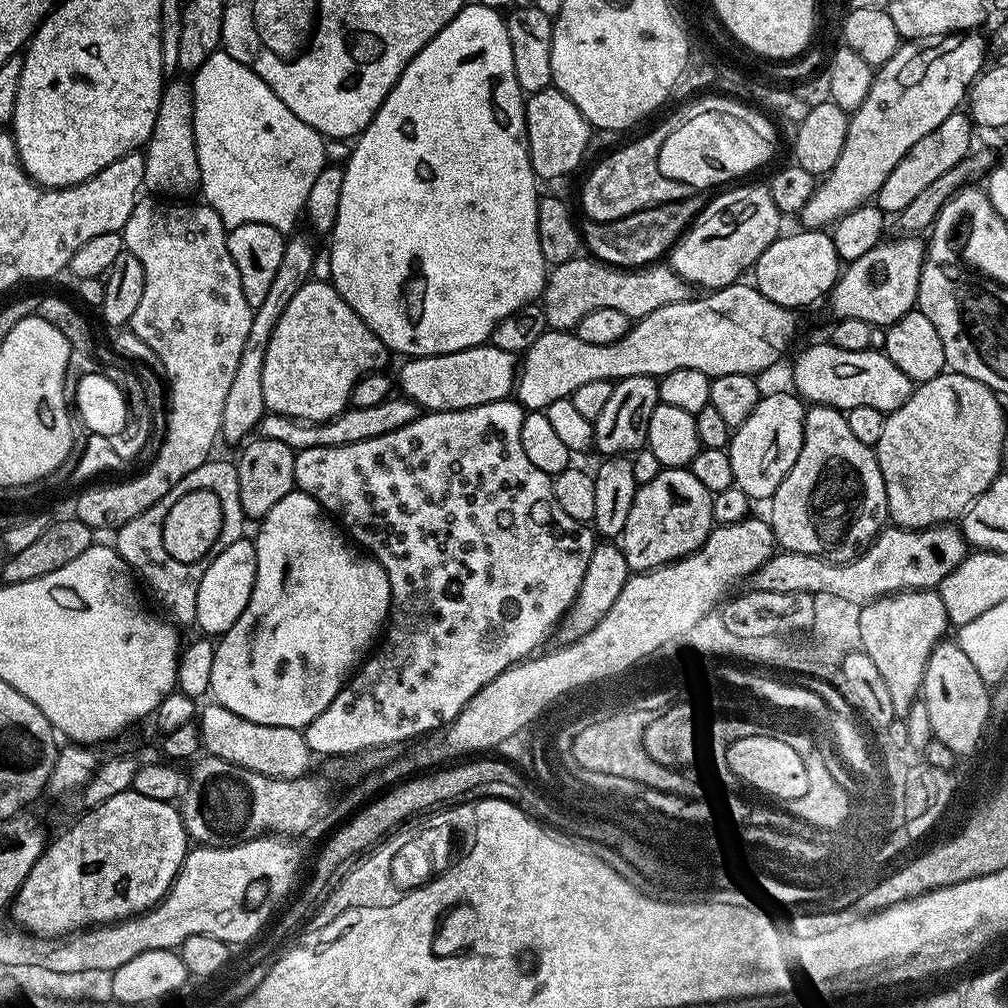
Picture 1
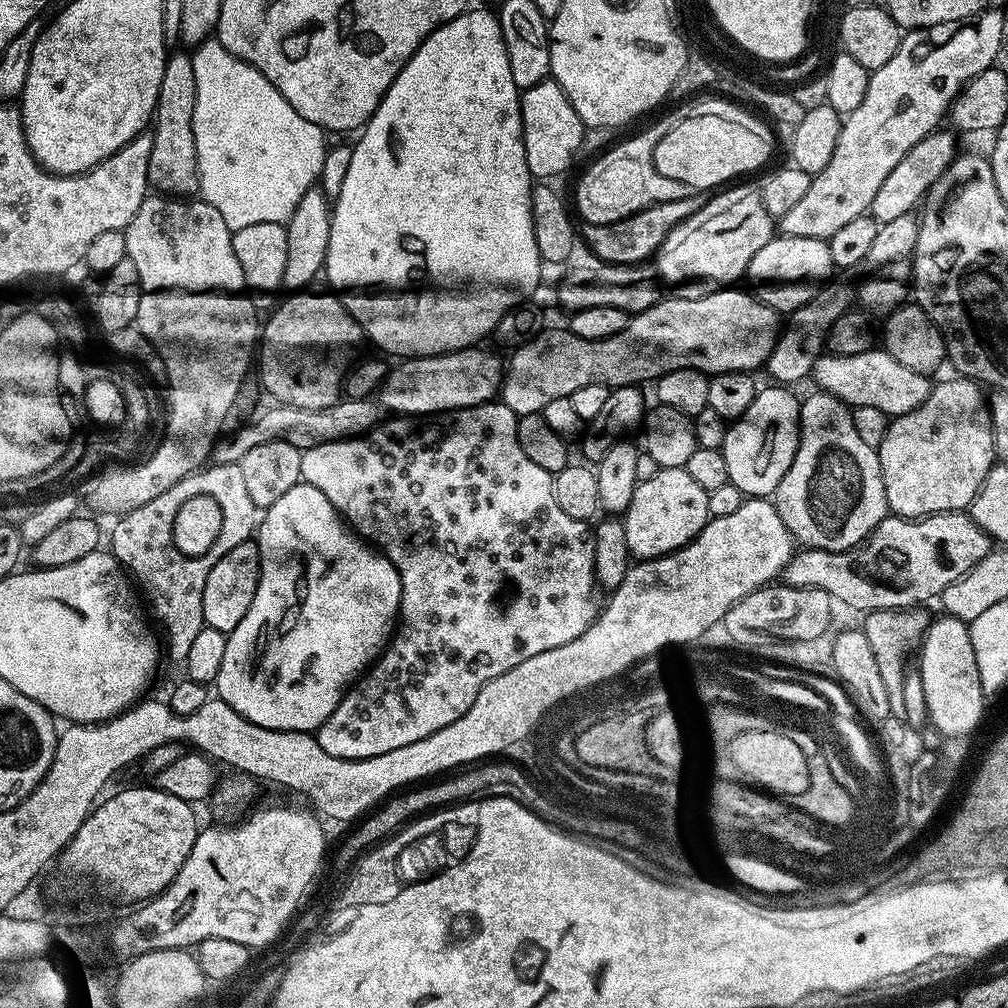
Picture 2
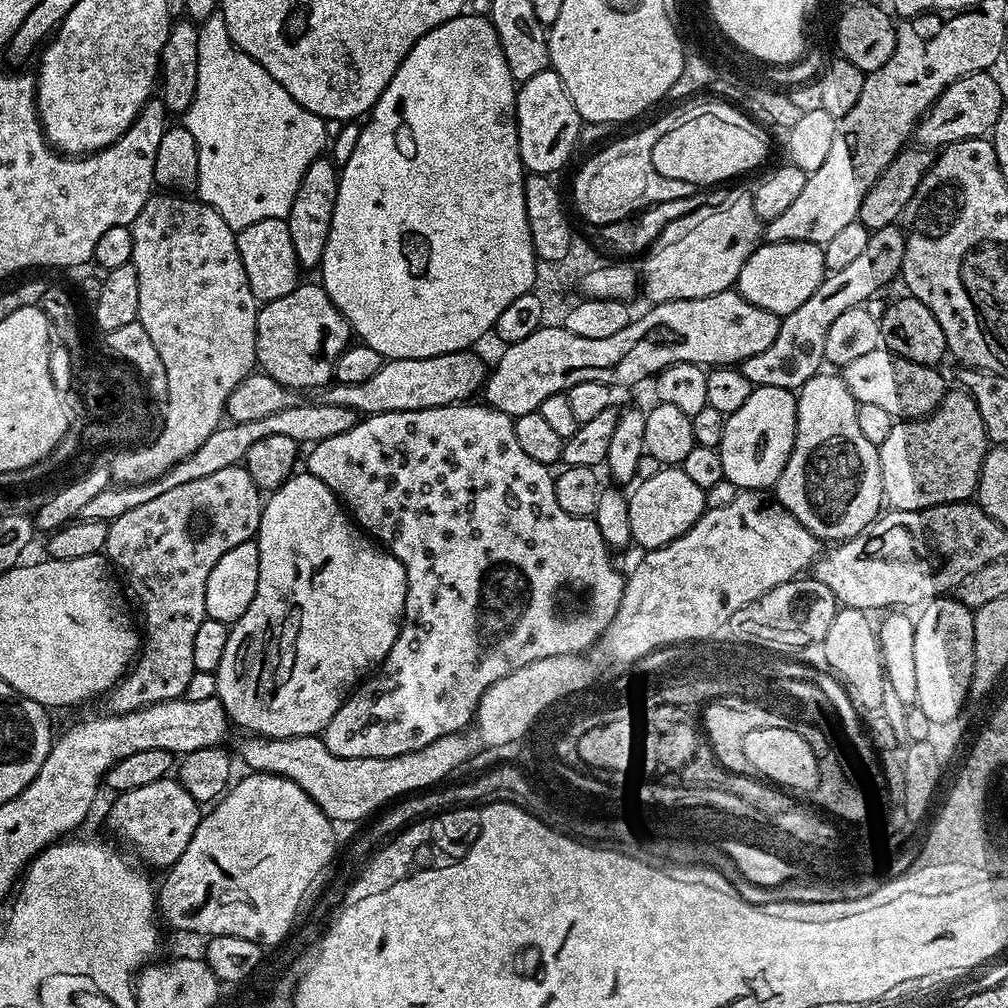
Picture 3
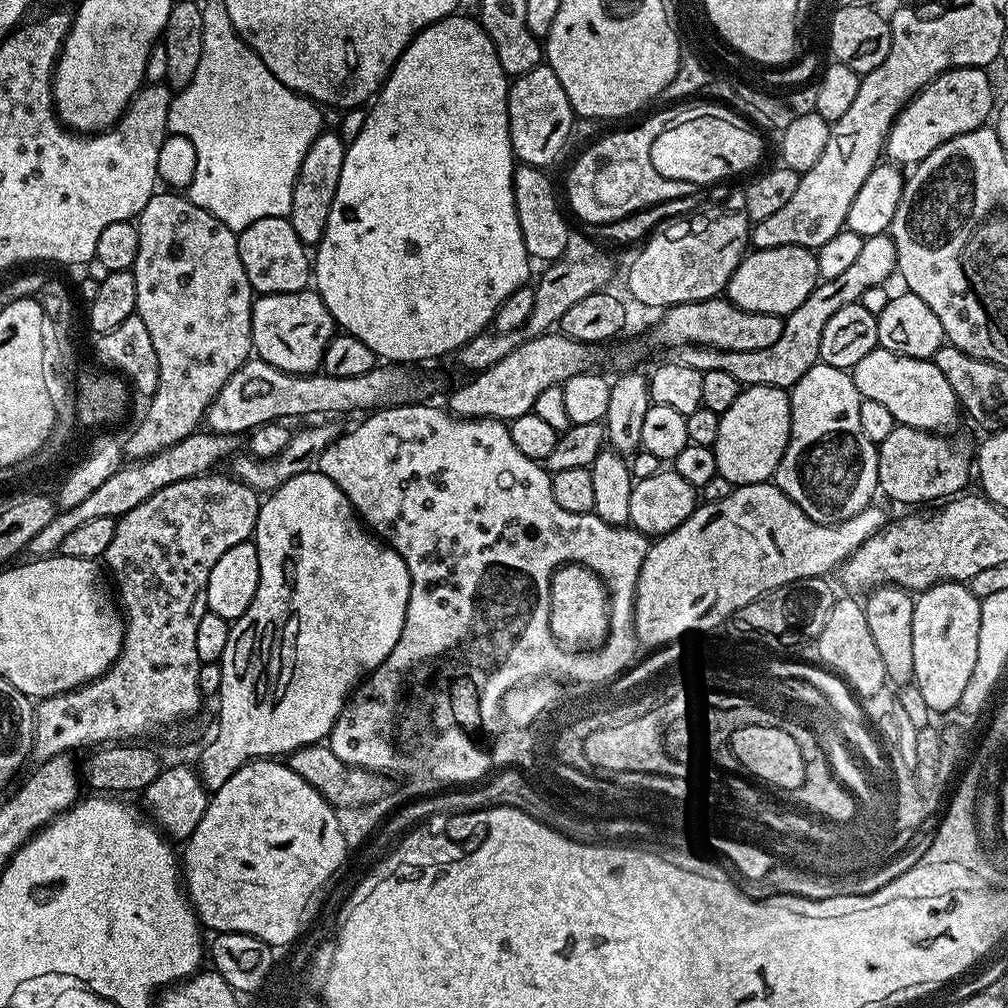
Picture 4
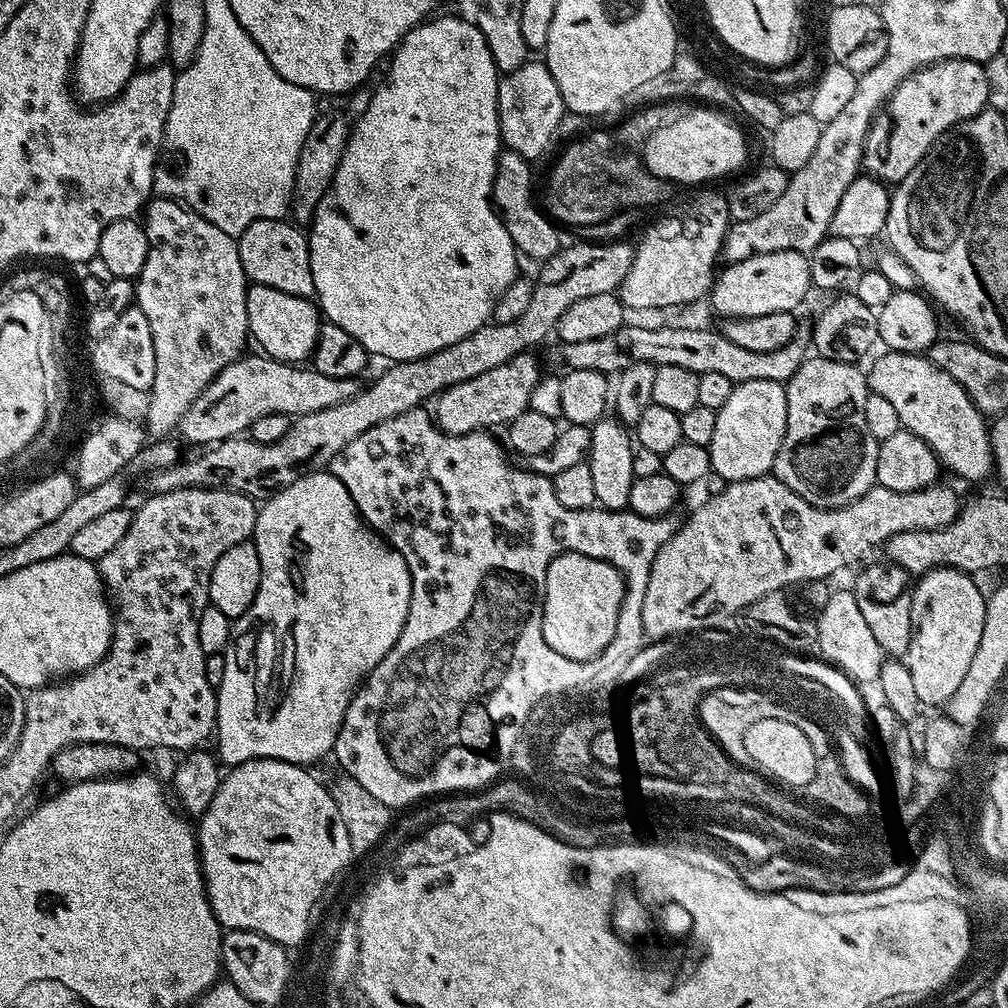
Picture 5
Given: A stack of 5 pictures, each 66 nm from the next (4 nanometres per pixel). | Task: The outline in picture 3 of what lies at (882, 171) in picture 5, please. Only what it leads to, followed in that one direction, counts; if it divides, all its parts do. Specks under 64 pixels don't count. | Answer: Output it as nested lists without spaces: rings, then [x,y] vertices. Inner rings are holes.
[[[975,72],[958,78],[958,82],[951,84],[925,112],[923,120],[917,123],[914,129],[915,139],[920,139],[919,143],[925,149],[940,150],[954,142],[987,137],[995,129],[1004,103],[1006,96],[989,72]]]

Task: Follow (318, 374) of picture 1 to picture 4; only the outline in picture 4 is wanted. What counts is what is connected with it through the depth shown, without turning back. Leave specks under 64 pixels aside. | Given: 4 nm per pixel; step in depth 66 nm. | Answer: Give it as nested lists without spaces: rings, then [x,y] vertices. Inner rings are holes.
[[[315,290],[260,294],[252,301],[252,346],[255,355],[283,372],[307,376],[317,371],[323,365],[328,344],[337,332],[336,320]]]

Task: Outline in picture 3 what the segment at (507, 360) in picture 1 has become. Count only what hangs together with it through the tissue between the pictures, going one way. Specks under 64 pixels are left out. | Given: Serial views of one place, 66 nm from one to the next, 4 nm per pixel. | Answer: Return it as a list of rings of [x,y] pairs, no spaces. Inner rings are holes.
[[[465,350],[463,352],[451,352],[450,354],[442,354],[434,358],[418,358],[417,360],[385,360],[384,365],[378,370],[378,374],[374,374],[374,378],[370,378],[367,382],[354,382],[353,384],[338,384],[331,383],[323,389],[322,400],[323,403],[333,404],[334,406],[350,406],[358,414],[367,414],[370,416],[377,416],[378,414],[386,414],[387,412],[405,412],[406,410],[422,410],[423,408],[437,408],[438,406],[446,406],[447,404],[454,404],[457,402],[468,402],[473,399],[472,396],[481,391],[484,386],[485,380],[488,379],[490,373],[489,365],[484,365],[478,357],[475,356],[475,351]]]

